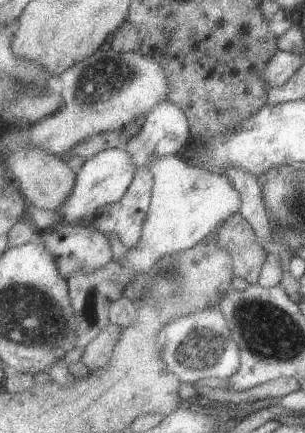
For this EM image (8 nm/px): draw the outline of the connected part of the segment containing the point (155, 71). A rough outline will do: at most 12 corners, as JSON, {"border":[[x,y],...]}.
{"border":[[112,48],[63,72],[29,144],[63,158],[169,99],[163,66]]}

